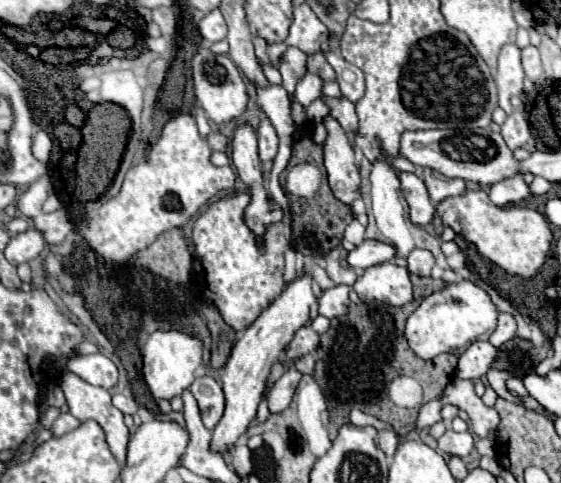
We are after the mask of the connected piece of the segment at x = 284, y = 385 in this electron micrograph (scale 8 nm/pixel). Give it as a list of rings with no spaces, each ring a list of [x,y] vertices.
[[[288,368],[282,374],[282,378],[272,386],[270,396],[268,396],[268,408],[272,414],[280,414],[290,406],[300,378],[302,378],[302,374],[296,368]]]

